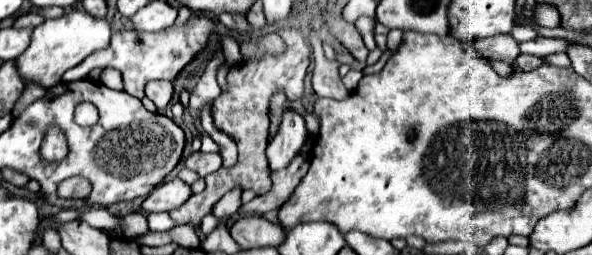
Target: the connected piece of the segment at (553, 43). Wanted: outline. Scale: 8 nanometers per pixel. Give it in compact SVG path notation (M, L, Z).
M537 36L537 38L531 40L531 42L519 44L519 50L521 50L521 54L547 56L547 54L555 54L555 52L565 52L569 44L575 44L575 42L561 40L561 38L543 38L543 36Z

